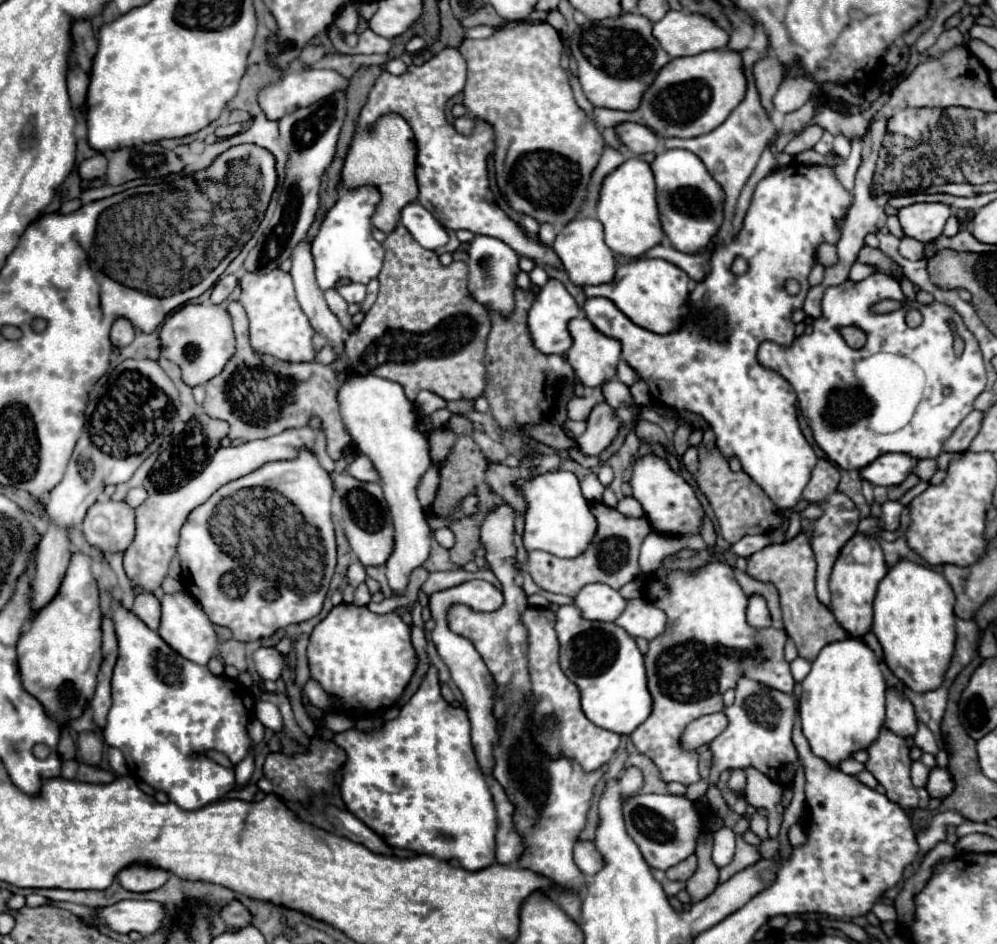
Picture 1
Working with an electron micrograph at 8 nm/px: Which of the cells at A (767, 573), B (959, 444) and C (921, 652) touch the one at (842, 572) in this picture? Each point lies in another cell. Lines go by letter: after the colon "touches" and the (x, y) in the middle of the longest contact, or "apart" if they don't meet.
A: touches (838, 622)
B: apart
C: touches (874, 597)

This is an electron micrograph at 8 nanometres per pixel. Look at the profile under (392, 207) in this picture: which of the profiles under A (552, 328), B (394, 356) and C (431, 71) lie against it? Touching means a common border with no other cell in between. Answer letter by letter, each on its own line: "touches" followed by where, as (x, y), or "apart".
A: apart
B: touches (394, 228)
C: touches (413, 138)

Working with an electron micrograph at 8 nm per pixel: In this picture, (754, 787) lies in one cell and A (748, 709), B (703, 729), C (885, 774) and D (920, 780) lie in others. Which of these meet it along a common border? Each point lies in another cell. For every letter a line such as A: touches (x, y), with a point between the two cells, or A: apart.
A: touches (766, 775)
B: apart
C: apart
D: apart

